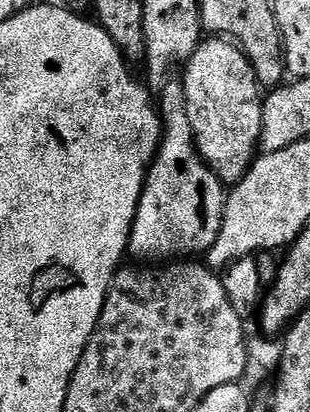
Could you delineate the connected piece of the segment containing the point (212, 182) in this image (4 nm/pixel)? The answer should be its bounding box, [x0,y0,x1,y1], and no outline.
[127,78,226,263]

